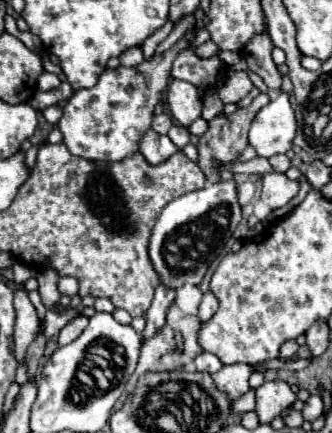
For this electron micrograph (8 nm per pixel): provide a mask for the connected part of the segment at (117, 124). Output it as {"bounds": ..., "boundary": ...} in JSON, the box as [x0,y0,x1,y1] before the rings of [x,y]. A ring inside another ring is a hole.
{"bounds":[58,38,186,162],"boundary":[[[182,38],[168,52],[154,54],[138,66],[106,68],[94,88],[74,92],[58,122],[66,148],[86,160],[122,162],[132,158],[140,148],[140,138],[152,128],[154,110],[162,100],[162,92],[168,88],[172,62],[184,46],[186,40]]]}

